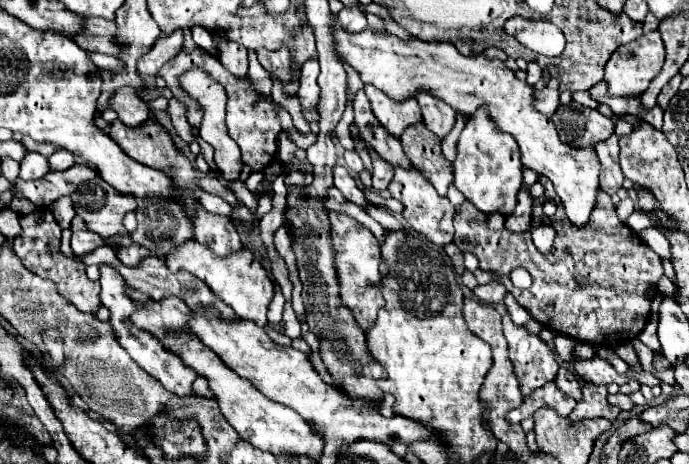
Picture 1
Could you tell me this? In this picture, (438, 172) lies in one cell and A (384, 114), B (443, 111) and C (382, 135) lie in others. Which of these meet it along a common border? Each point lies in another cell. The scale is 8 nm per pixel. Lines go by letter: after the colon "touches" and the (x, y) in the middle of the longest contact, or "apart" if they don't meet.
A: touches (409, 126)
B: touches (430, 130)
C: touches (404, 152)

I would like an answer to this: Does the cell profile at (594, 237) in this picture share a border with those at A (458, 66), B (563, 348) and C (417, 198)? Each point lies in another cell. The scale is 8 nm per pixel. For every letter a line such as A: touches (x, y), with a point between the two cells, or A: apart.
A: touches (590, 214)
B: touches (567, 335)
C: touches (453, 226)

